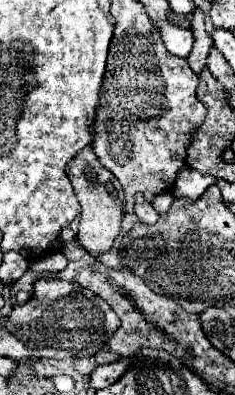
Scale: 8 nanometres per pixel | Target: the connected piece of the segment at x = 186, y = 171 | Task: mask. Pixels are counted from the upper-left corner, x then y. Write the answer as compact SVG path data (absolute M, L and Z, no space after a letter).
M181 168L175 180L175 186L173 186L173 194L197 200L211 184L215 184L215 180L217 178L205 176L193 168Z

